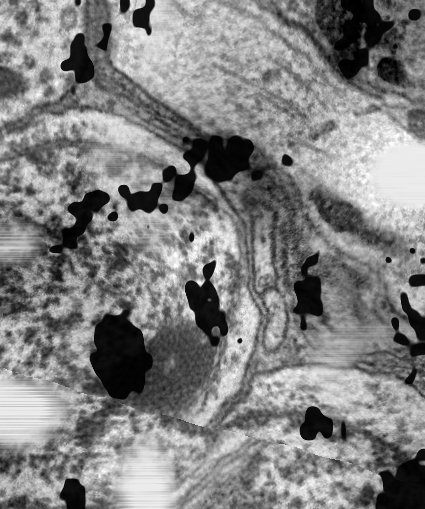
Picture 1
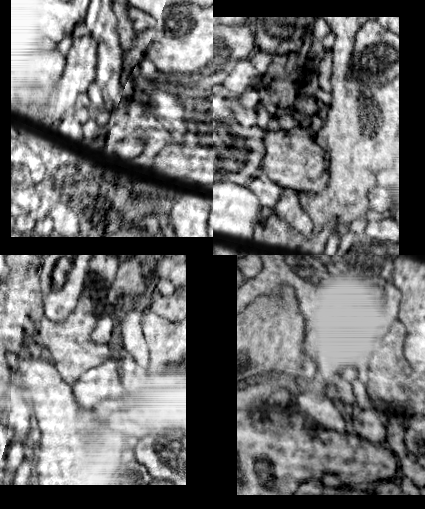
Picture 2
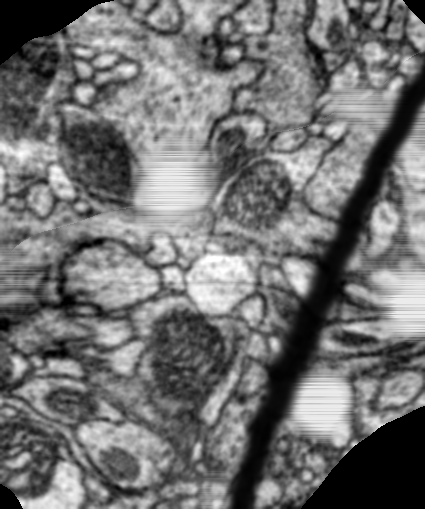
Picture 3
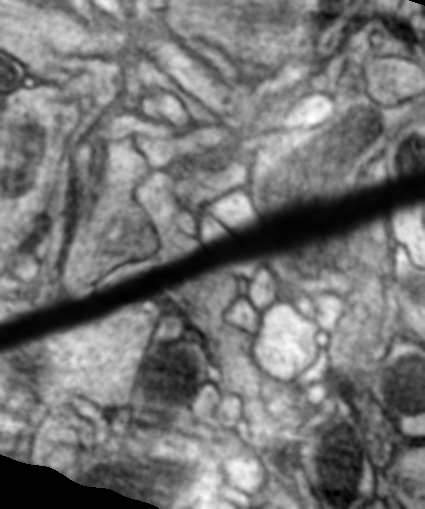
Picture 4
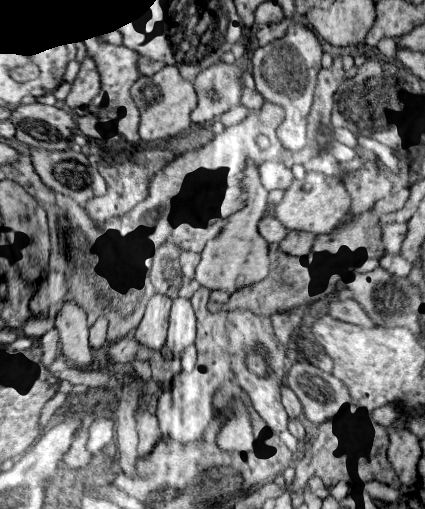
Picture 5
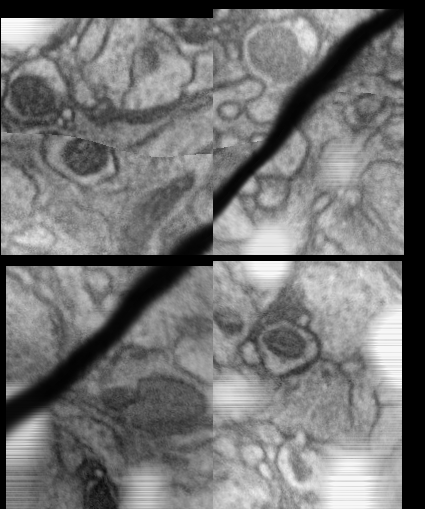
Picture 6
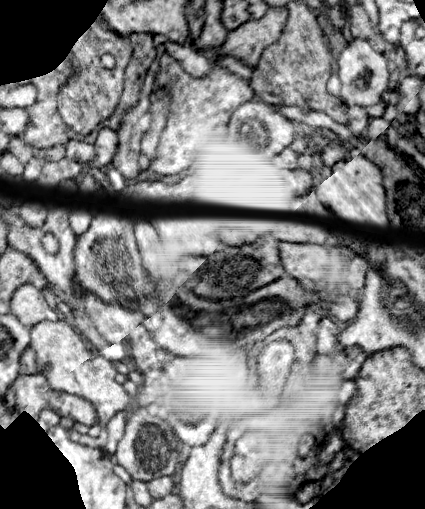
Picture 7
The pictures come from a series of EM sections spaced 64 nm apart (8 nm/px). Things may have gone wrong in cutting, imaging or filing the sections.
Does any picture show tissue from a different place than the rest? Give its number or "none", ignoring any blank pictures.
1

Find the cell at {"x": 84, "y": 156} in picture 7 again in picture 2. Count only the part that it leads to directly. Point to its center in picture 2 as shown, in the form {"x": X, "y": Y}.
{"x": 380, "y": 200}

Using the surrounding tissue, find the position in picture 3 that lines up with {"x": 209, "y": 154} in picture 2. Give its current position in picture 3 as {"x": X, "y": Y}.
{"x": 227, "y": 349}

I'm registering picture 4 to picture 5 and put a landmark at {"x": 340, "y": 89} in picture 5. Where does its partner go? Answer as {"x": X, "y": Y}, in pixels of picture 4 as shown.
{"x": 365, "y": 434}

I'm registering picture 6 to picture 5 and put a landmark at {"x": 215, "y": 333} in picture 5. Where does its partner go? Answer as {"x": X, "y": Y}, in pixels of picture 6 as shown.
{"x": 204, "y": 281}

